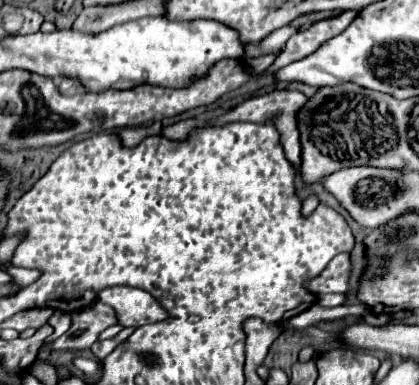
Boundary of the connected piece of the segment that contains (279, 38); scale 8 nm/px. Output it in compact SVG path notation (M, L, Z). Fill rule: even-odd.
M292 25L280 27L276 33L268 35L268 39L264 39L260 45L248 45L246 57L258 57L258 55L266 55L266 53L278 53L296 31L298 29L292 27Z

